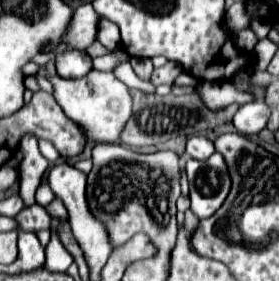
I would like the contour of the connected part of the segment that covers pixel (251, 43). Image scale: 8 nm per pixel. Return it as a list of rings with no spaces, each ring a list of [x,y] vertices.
[[[247,29],[245,31],[241,31],[241,33],[237,33],[237,37],[235,37],[235,45],[241,49],[241,51],[253,51],[253,47],[257,45],[257,35],[253,35],[251,31],[247,33]]]

